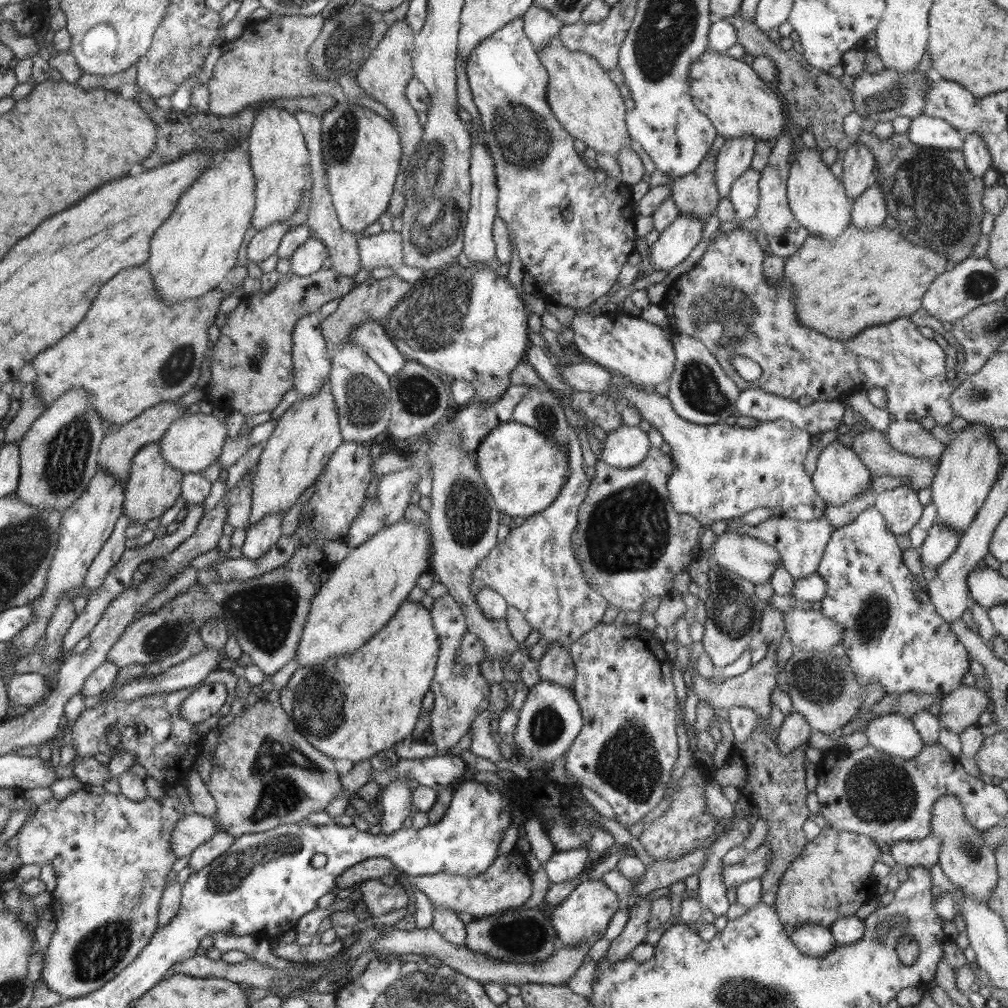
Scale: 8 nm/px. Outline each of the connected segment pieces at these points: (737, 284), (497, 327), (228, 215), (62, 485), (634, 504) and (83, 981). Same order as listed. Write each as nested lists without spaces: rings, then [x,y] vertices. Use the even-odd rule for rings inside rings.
[[[742,228],[730,232],[719,231],[720,235],[710,240],[710,245],[694,269],[682,274],[681,278],[667,287],[667,295],[661,305],[671,330],[703,342],[740,390],[756,388],[796,401],[800,396],[811,396],[814,401],[831,401],[844,393],[878,387],[886,391],[886,409],[892,421],[902,421],[910,416],[930,416],[938,425],[949,430],[947,424],[955,412],[949,403],[952,384],[946,377],[949,371],[946,367],[946,347],[924,337],[910,317],[897,318],[885,325],[869,326],[848,341],[825,337],[817,330],[800,324],[794,312],[792,288],[786,281],[775,286],[764,277],[762,263],[767,251],[760,233],[750,233]],[[736,355],[750,358],[761,367],[763,372],[757,381],[744,380],[736,373],[730,364],[730,359]]]
[[[459,263],[426,272],[418,286],[418,292],[410,294],[391,310],[388,323],[383,326],[388,338],[407,360],[418,362],[438,375],[447,374],[471,382],[476,392],[472,402],[495,402],[511,385],[510,373],[525,360],[530,346],[529,313],[518,290],[488,266],[471,264],[464,268]]]
[[[230,148],[214,154],[211,165],[182,194],[176,210],[152,236],[148,270],[160,298],[180,302],[218,289],[227,272],[238,264],[237,254],[254,209],[255,176],[249,155]]]
[[[70,389],[52,401],[18,440],[20,476],[15,495],[20,502],[43,511],[64,512],[86,493],[90,479],[97,473],[101,440],[109,425],[90,408],[84,389]]]
[[[651,447],[646,455],[646,458],[638,465],[634,466],[630,470],[616,470],[608,466],[604,461],[600,460],[596,463],[594,478],[591,480],[588,494],[586,499],[582,502],[582,505],[578,511],[578,526],[572,533],[572,546],[574,554],[582,567],[582,572],[586,577],[587,583],[596,591],[598,591],[607,600],[608,603],[614,604],[623,611],[630,611],[632,615],[638,615],[641,610],[641,605],[647,600],[651,599],[652,596],[661,596],[666,598],[674,594],[673,590],[673,579],[682,568],[688,567],[690,561],[695,559],[698,555],[697,549],[699,548],[698,534],[701,534],[701,522],[698,522],[693,516],[689,514],[680,514],[677,510],[674,510],[670,503],[670,496],[668,495],[667,480],[674,470],[673,459],[668,457],[659,448]],[[619,570],[628,570],[628,572],[636,572],[636,570],[648,570],[648,586],[628,586],[632,582],[636,582],[636,578],[628,578],[628,574],[619,572]]]
[[[82,788],[75,790],[70,796],[61,801],[52,798],[49,802],[37,805],[35,817],[30,817],[23,822],[17,833],[17,848],[20,851],[19,857],[22,864],[38,864],[40,867],[44,864],[52,864],[56,875],[56,887],[51,892],[51,902],[48,910],[52,911],[57,927],[50,944],[43,952],[44,964],[41,972],[42,982],[46,982],[46,986],[50,990],[58,993],[63,999],[80,998],[85,994],[100,990],[102,986],[106,985],[106,982],[115,979],[118,973],[124,970],[149,943],[151,936],[157,929],[160,901],[167,885],[166,876],[170,874],[171,868],[177,859],[172,854],[172,848],[170,848],[170,833],[172,833],[172,828],[176,826],[176,823],[189,811],[191,811],[191,804],[187,805],[180,802],[178,798],[166,794],[159,799],[147,796],[140,802],[134,802],[122,793],[112,794],[106,792],[104,795],[96,795]]]

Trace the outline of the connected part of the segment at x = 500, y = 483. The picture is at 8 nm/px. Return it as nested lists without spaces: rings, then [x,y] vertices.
[[[510,420],[493,428],[474,454],[478,470],[499,511],[512,517],[542,512],[556,499],[569,473],[569,454],[535,428]]]

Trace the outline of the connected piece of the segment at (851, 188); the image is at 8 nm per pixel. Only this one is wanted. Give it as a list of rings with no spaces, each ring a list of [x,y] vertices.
[[[863,143],[853,144],[846,149],[843,176],[840,179],[845,193],[856,200],[866,189],[873,186],[872,170],[876,164],[872,151]]]

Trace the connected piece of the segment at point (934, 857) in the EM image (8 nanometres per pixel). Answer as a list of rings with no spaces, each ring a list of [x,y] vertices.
[[[933,835],[927,838],[909,840],[908,842],[895,842],[890,845],[890,855],[901,867],[912,866],[932,867],[939,860],[942,850],[942,839]]]

